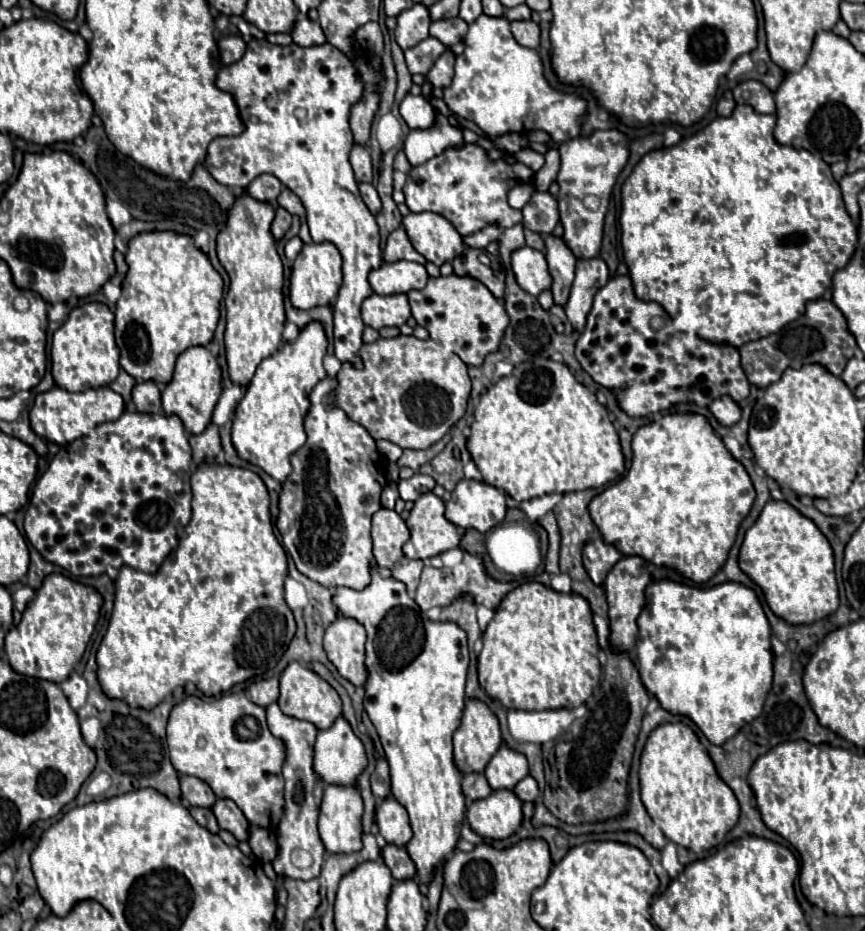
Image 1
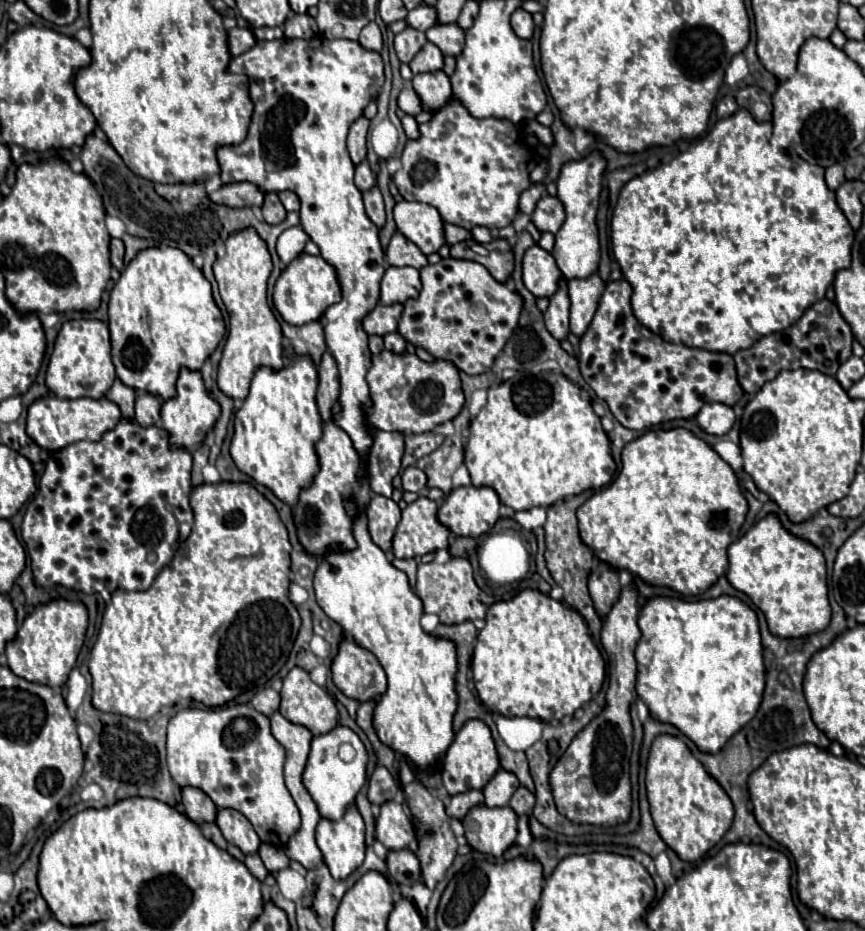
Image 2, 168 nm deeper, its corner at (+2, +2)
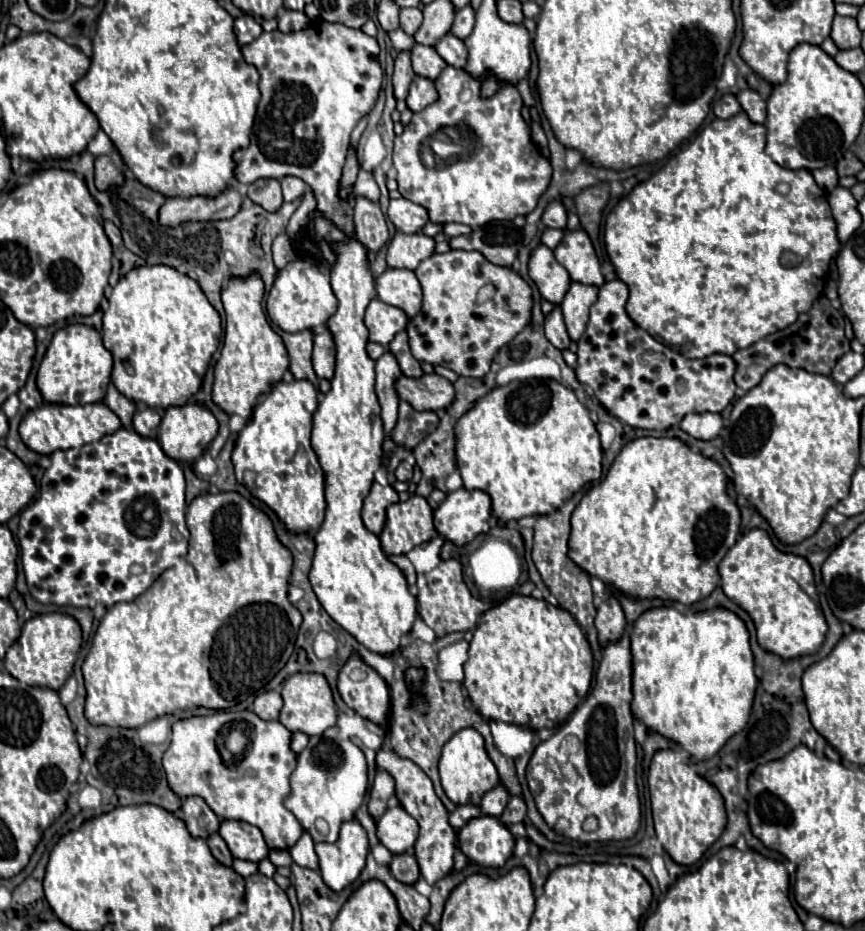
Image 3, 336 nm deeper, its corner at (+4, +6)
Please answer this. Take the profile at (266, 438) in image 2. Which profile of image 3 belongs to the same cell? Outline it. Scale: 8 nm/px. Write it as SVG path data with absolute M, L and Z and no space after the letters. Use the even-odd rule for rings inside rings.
M309 379L273 383L269 391L259 397L249 421L239 431L239 437L235 441L235 449L231 455L237 481L243 483L259 501L267 503L279 515L285 527L295 533L307 533L311 527L317 529L325 513L325 473L309 441L311 419L315 409L317 409L317 389L313 387Z

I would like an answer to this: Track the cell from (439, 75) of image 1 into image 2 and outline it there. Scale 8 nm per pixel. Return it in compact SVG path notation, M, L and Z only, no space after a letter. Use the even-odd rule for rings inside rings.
M443 71L415 75L413 77L413 89L421 99L421 109L423 111L441 109L453 95L449 77Z

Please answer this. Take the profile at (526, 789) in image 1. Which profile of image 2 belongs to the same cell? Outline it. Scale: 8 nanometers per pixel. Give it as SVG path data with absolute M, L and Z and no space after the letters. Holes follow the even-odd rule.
M519 787L519 789L513 793L511 803L509 803L509 807L511 807L517 815L529 815L531 809L533 809L533 805L535 805L535 795L529 793L525 787Z

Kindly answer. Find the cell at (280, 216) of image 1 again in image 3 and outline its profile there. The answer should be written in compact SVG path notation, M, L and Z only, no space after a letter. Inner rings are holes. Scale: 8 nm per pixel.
M259 179L251 183L247 197L269 213L275 213L283 205L283 195L281 195L281 187L277 179Z

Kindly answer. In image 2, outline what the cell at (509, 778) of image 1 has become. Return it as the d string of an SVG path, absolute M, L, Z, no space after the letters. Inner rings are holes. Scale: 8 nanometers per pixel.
M499 769L497 775L483 789L485 805L487 807L505 807L517 787L519 787L517 777L513 773L509 773L509 771Z

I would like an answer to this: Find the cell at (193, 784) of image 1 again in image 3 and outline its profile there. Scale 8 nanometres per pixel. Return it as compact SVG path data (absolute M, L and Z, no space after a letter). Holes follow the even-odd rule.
M185 797L181 811L183 821L193 837L207 839L219 829L219 817L213 813L213 809L209 809L209 805L205 805L201 797Z

